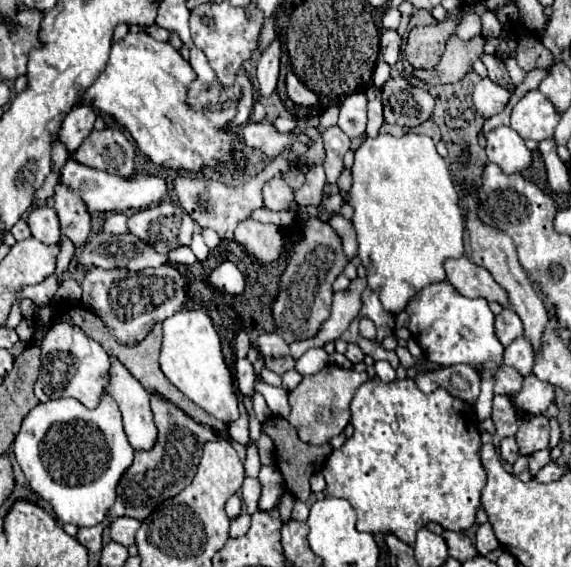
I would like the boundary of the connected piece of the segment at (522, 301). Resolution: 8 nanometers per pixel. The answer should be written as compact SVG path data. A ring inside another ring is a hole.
M464 195L460 199L460 205L468 211L466 219L466 229L468 229L468 235L470 235L470 247L472 247L472 261L480 267L484 267L494 279L498 285L502 285L506 291L508 291L508 297L510 297L510 303L512 303L512 309L518 313L518 317L522 319L524 323L524 337L532 343L532 349L534 353L540 351L540 335L544 333L544 323L548 323L548 313L542 305L542 299L540 295L534 291L532 283L528 281L524 269L520 267L518 263L518 257L516 257L516 245L512 243L512 239L504 233L504 231L496 231L488 225L484 225L478 217L476 217L476 197L474 195Z

